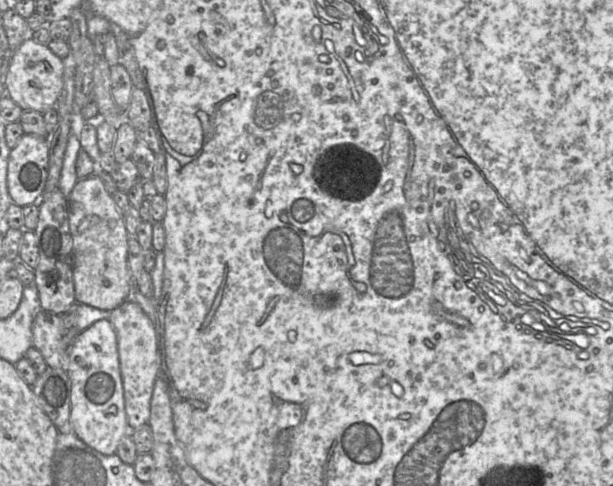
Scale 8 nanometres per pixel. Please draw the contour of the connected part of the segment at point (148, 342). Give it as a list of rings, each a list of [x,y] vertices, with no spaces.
[[[126,300],[120,306],[110,312],[109,321],[117,334],[118,353],[120,361],[120,371],[124,389],[124,406],[127,416],[129,430],[135,430],[147,424],[150,418],[151,398],[154,390],[156,378],[161,371],[161,349],[159,334],[159,309],[158,309],[158,332],[155,325],[141,306],[134,300]]]

